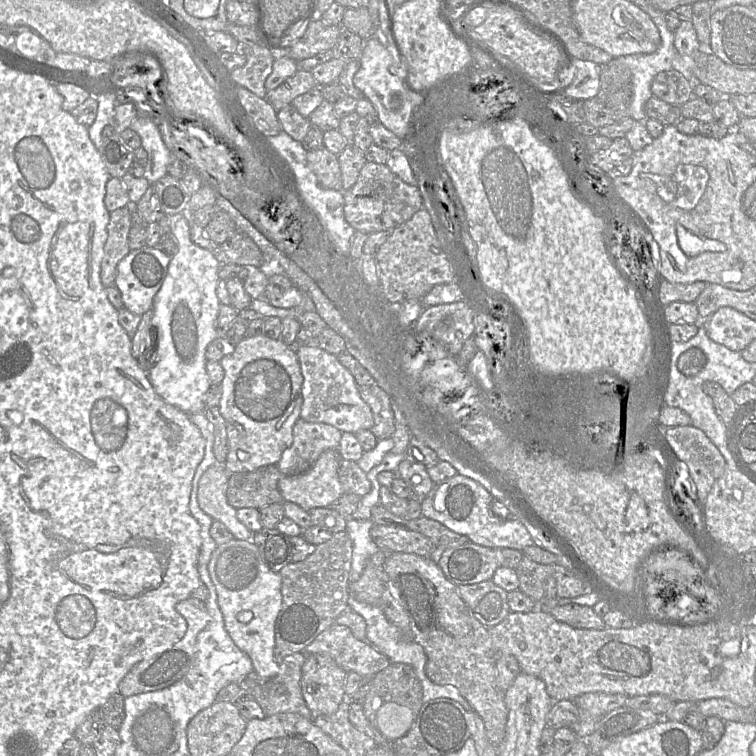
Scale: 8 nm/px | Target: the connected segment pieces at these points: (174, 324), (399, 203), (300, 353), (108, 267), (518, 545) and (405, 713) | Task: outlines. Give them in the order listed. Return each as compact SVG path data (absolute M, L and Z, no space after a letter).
M177 213L170 216L170 228L177 240L178 250L170 259L167 274L153 302L152 328L158 333L157 346L149 359L147 375L154 391L168 404L171 404L187 415L205 412L205 395L211 384L206 371L206 350L217 338L216 321L220 301L217 297L217 286L220 280L221 264L213 253L194 244L190 237L189 214Z
M366 162L356 183L343 191L344 216L355 229L365 234L392 231L409 220L422 208L422 197L417 186L411 186L396 176L386 164Z
M315 344L294 346L294 348L303 376L300 418L311 423L332 425L341 432L355 434L360 430L371 430L374 425L373 413L361 398L354 377L338 361L337 356Z
M128 207L110 212L107 226L107 240L101 261L101 282L104 287L114 285L119 262L129 253L128 235L131 228L131 214Z
M456 474L447 481L435 484L431 492L421 500L422 516L436 520L453 532L465 535L475 544L493 549L512 548L522 551L533 546L534 541L527 528L519 520L499 518L492 512L492 495L476 481Z
M385 702L375 715L375 727L390 742L403 737L412 727L415 714L395 702Z

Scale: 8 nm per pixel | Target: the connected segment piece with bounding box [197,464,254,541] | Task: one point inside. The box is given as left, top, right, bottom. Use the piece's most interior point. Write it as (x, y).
(212, 488)

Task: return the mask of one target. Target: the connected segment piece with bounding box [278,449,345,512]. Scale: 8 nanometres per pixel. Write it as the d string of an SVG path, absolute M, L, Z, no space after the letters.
M338 450L324 451L313 466L298 475L282 475L278 481L284 501L292 502L309 512L330 507L345 490L338 477Z

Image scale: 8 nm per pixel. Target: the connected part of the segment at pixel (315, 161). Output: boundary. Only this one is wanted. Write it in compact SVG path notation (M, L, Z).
M325 148L308 151L307 162L322 187L342 191L342 177L337 155Z

